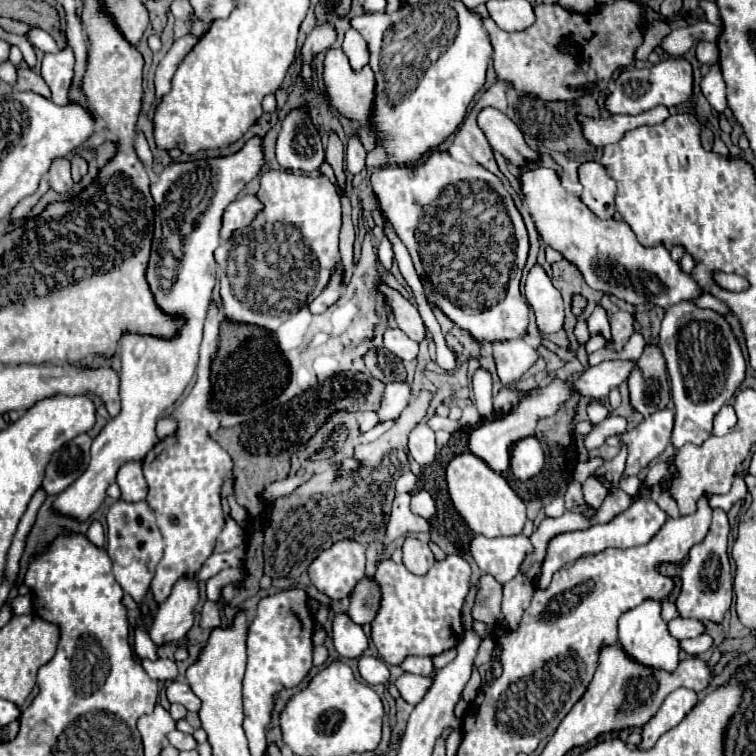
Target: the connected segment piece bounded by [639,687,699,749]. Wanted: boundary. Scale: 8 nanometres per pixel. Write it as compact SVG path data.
M681 687L673 691L665 699L659 713L643 727L643 743L639 745L639 749L651 749L663 733L677 727L683 721L683 717L693 709L693 705L697 705L697 701L697 693L691 689Z

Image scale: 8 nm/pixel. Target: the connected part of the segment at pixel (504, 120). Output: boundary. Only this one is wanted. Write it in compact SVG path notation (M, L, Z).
M483 107L477 113L477 125L485 133L491 147L499 151L503 157L511 159L515 165L521 167L527 159L537 161L537 153L529 149L529 145L523 139L523 133L503 111L495 107Z

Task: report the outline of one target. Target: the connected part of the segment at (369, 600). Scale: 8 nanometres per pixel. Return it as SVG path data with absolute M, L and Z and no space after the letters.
M363 579L357 583L355 591L351 593L351 607L349 617L357 625L371 623L375 617L375 611L379 607L379 587L371 579Z

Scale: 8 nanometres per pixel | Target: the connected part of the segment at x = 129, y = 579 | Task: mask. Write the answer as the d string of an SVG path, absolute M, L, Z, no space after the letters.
M117 501L107 513L107 553L113 561L113 573L125 593L129 593L137 603L145 597L149 583L155 575L155 567L163 555L163 541L157 525L157 515L149 503L137 501Z

